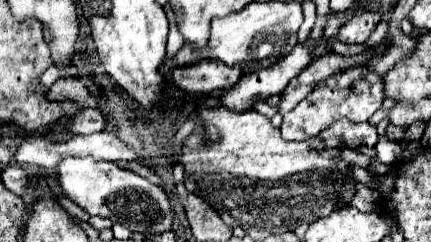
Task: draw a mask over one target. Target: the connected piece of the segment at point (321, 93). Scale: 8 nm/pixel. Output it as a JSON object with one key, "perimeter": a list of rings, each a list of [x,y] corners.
{"perimeter":[[[349,67],[345,71],[335,73],[335,77],[321,81],[291,113],[287,113],[281,123],[281,135],[283,139],[305,141],[319,135],[339,117],[347,117],[353,123],[363,123],[381,107],[383,99],[385,99],[383,85],[377,73],[365,67]]]}

